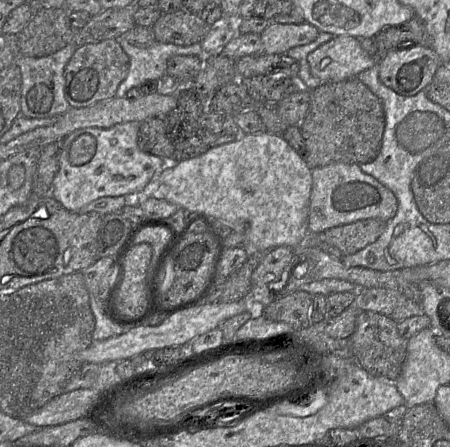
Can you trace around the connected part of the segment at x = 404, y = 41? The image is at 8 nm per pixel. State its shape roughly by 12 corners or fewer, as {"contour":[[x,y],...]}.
{"contour":[[418,17],[383,28],[374,40],[380,54],[407,45],[432,47]]}

